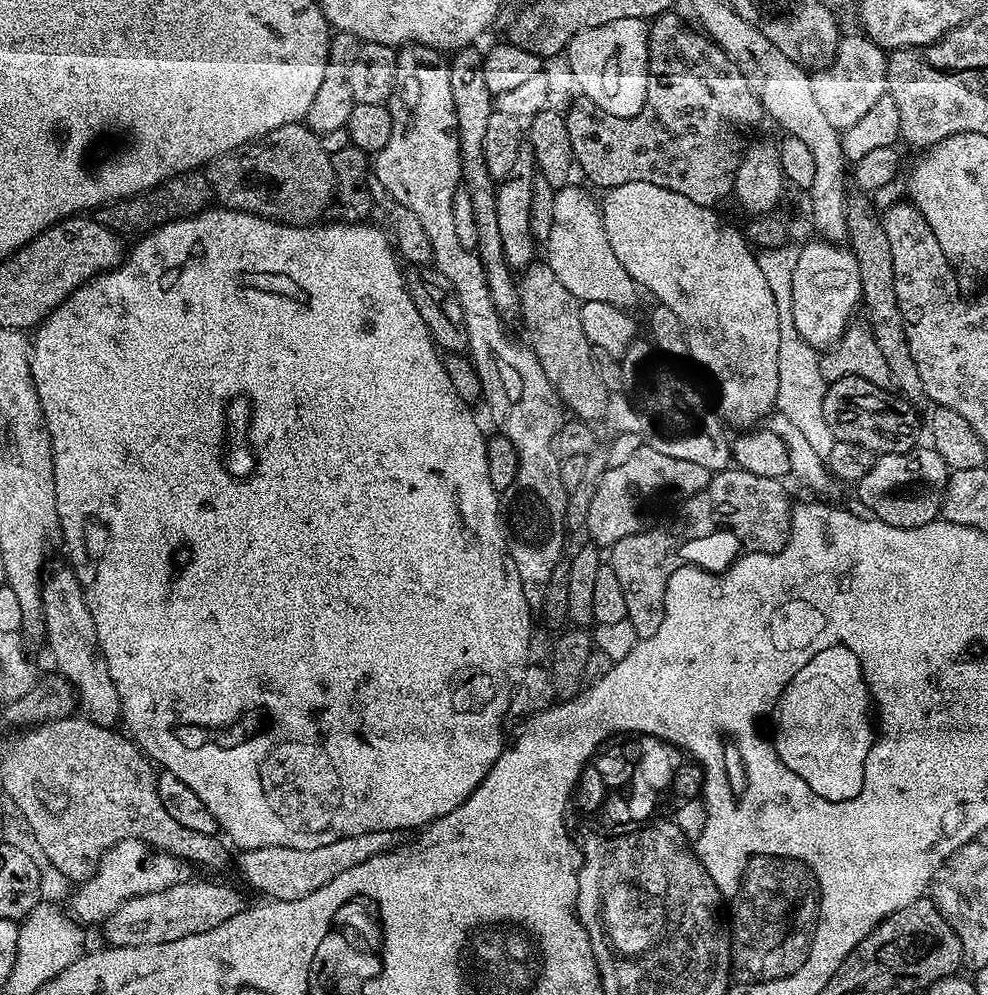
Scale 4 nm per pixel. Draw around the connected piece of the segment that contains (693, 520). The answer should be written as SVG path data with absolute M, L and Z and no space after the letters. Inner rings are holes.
M729 466L722 472L713 475L711 482L698 494L679 505L680 517L673 528L645 527L643 532L634 534L630 538L622 538L622 542L612 545L610 549L610 563L614 574L618 574L618 583L622 586L622 594L626 594L626 614L628 621L634 626L637 637L641 640L650 638L658 630L664 617L664 599L668 580L675 574L681 563L680 551L684 544L696 540L701 536L708 540L720 532L720 544L724 548L736 548L741 544L744 552L777 552L788 544L788 535L792 529L793 501L788 501L788 492L783 483L774 478L762 478L762 474L750 474L746 470Z

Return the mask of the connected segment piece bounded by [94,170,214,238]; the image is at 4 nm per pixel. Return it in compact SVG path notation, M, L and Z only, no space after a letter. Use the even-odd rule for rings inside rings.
M197 170L183 172L181 176L170 178L145 192L139 192L137 196L125 196L123 200L101 206L95 209L94 219L102 226L109 228L111 232L120 233L121 237L136 238L161 228L163 224L185 220L191 216L197 216L200 212L207 212L213 204L214 197L208 177L203 171Z

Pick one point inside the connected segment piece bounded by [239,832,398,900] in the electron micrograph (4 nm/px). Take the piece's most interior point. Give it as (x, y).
(280, 873)

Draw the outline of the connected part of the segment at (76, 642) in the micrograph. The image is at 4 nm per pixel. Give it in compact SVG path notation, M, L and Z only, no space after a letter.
M63 567L54 569L52 573L49 571L42 580L40 605L44 615L43 635L48 636L48 648L56 663L55 671L65 676L76 692L79 711L90 722L111 728L121 719L118 690L110 678L110 666L106 666L106 658L98 642L98 630L94 630L94 618L90 618L90 606L86 606L76 573L71 567Z

